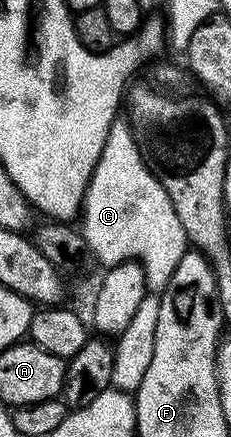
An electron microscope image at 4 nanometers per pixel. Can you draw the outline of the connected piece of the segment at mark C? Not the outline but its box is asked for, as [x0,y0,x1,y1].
[80,119,189,394]

